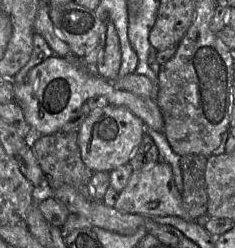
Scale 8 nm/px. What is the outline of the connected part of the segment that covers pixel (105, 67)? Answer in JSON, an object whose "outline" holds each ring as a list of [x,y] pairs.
{"outline":[[[104,20],[100,26],[100,42],[94,72],[101,78],[112,82],[118,78],[121,64],[119,37],[114,24]]]}

